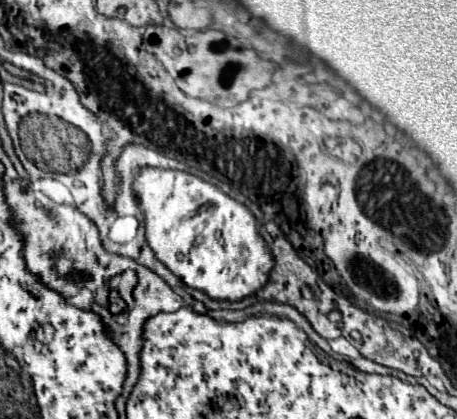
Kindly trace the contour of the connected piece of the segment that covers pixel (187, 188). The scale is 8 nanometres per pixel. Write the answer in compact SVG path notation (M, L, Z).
M143 167L133 177L133 195L139 199L139 207L145 215L145 241L149 243L155 257L187 287L201 289L211 299L239 301L267 283L273 257L257 231L255 217L243 203L231 199L213 183L177 169Z

